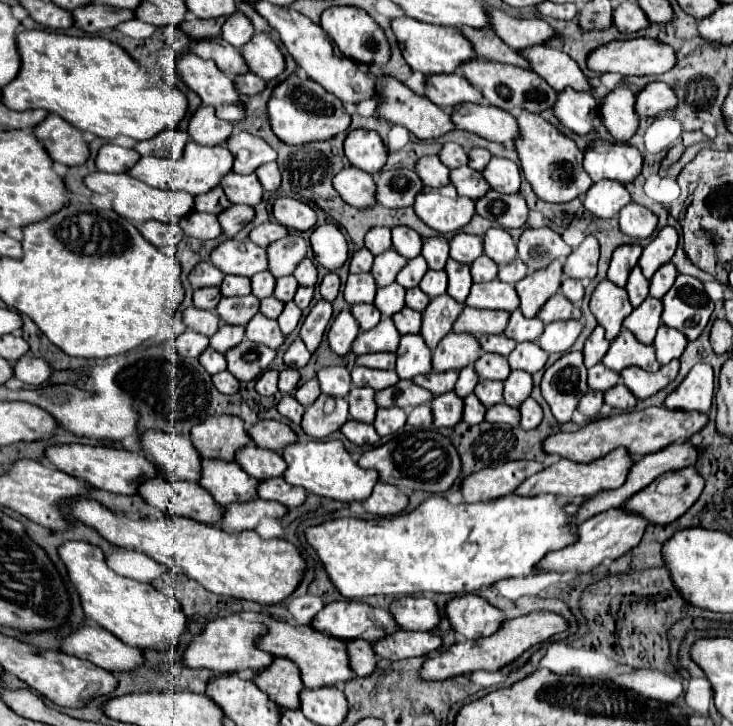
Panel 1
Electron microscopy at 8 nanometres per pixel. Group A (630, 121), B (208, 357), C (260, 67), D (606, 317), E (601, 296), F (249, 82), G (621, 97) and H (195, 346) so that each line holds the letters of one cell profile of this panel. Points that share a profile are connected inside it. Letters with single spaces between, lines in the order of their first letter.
A G
B
C
D E
F
H

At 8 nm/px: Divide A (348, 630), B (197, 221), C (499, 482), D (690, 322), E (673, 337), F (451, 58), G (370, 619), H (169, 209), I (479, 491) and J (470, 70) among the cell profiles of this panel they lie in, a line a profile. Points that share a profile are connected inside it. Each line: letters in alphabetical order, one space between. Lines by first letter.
A G
B
C I
D
E
F
H
J

